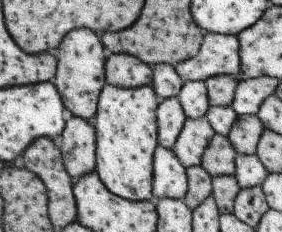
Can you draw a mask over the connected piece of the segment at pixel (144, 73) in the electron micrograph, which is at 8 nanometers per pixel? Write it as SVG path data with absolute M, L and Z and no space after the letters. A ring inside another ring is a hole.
M109 53L106 61L106 83L124 88L151 86L152 66L129 54Z

